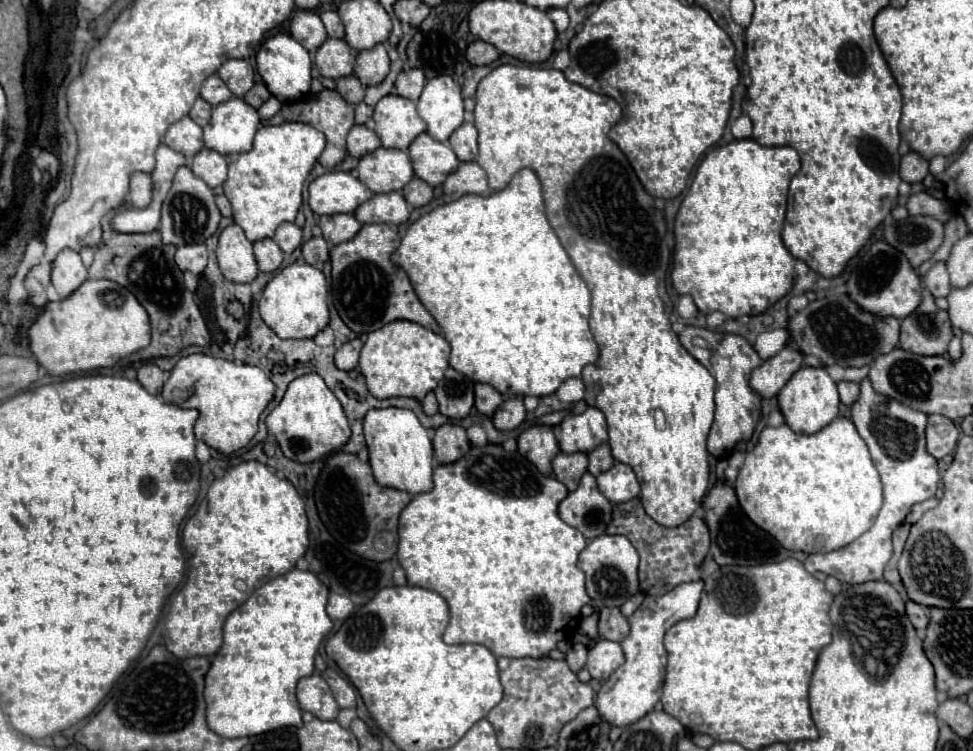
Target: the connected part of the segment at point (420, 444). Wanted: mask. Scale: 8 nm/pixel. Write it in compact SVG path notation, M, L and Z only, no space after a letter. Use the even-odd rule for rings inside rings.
M405 408L369 410L363 420L369 464L379 486L405 490L413 496L433 488L433 444L417 416Z

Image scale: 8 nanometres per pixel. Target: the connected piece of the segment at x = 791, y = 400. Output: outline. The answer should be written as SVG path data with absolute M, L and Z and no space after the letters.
M799 368L777 394L787 426L797 434L815 434L839 416L839 392L825 368Z

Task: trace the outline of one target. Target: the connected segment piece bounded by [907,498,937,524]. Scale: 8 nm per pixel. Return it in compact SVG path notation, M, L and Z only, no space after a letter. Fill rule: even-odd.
M931 498L931 500L927 500L927 502L915 504L915 506L911 508L911 512L907 514L907 522L909 522L909 524L915 524L915 522L923 516L923 512L927 512L927 510L931 510L931 508L935 508L935 506L937 506L937 498Z

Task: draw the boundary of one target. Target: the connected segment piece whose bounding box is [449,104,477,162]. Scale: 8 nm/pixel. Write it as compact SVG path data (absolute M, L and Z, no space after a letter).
M463 104L463 124L451 134L449 144L455 150L457 158L461 162L477 162L477 126L475 126L475 109L471 122L465 119L464 104Z

